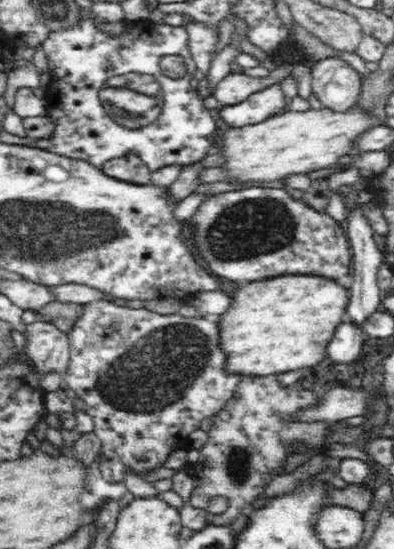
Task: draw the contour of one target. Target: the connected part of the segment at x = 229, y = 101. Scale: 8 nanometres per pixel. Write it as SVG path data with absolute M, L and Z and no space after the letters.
M282 63L279 69L271 71L269 76L264 78L251 77L243 73L231 72L214 87L214 97L222 105L231 106L245 102L252 93L261 91L274 83L293 75L295 69L292 65Z

